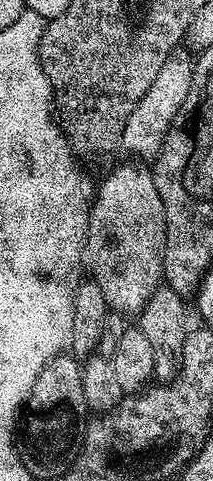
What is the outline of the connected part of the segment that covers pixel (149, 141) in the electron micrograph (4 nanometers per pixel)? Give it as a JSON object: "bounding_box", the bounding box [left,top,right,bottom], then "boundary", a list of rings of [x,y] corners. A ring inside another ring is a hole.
{"bounding_box":[120,55,194,162],"boundary":[[[180,55],[169,56],[162,70],[158,70],[158,78],[154,78],[146,94],[138,98],[138,106],[134,106],[130,118],[126,118],[126,130],[122,130],[120,148],[128,151],[132,156],[141,156],[142,159],[148,160],[144,162],[155,161],[182,102],[186,100],[186,94],[190,92],[194,64],[191,59],[187,60],[186,57]]]}

